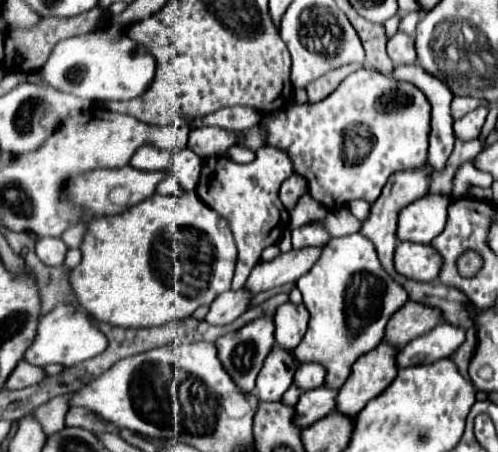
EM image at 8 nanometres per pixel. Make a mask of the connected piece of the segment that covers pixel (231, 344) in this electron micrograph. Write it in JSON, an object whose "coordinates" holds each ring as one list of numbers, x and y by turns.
{"coordinates":[[261,318,261,320,253,320,247,326,229,332,225,336,221,336,215,346,217,346,217,356,223,364,223,368,227,370,227,374,231,376,231,380,237,384,237,388,247,394,255,388,255,378,263,366,265,356,269,354,269,348,273,346,275,338,273,338,273,318]]}

